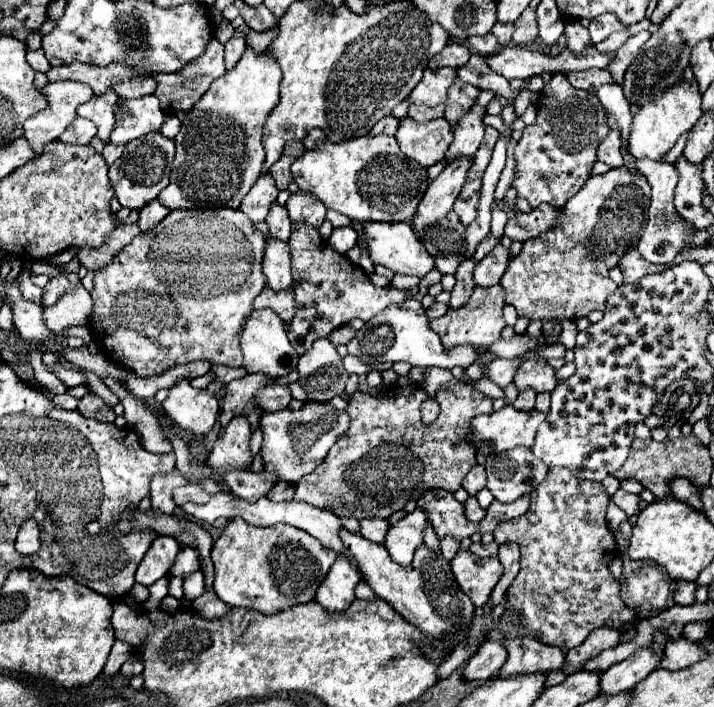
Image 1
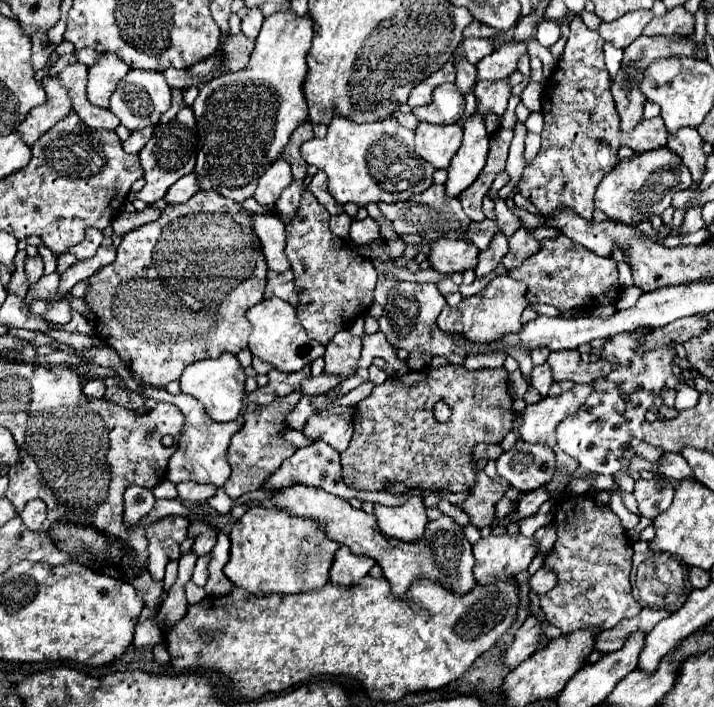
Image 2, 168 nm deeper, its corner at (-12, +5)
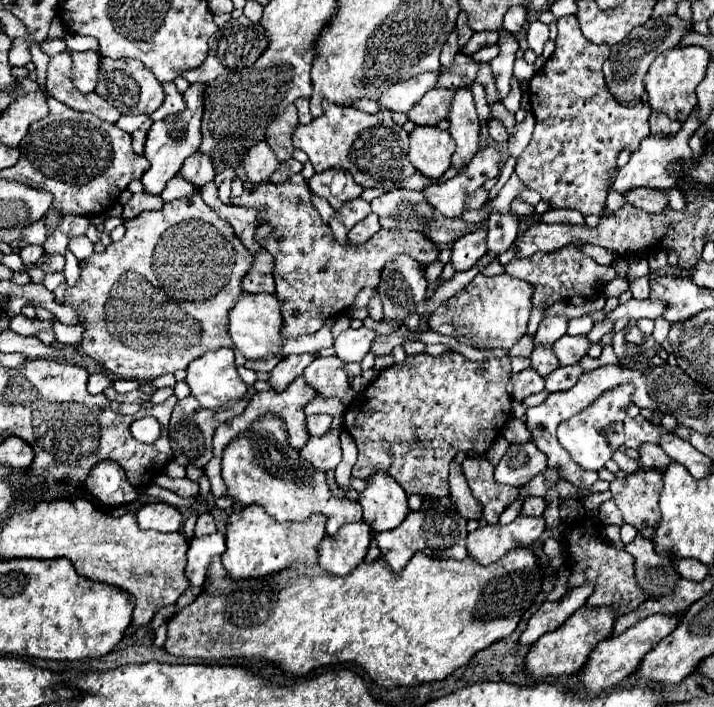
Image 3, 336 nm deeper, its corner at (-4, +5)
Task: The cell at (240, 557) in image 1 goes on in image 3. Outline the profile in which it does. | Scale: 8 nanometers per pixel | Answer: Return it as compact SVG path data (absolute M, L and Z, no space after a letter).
M246 506L240 514L232 514L226 524L226 552L222 554L222 564L234 580L244 578L264 578L280 570L288 570L296 564L316 566L318 546L324 532L326 518L312 516L306 522L276 522L260 506Z

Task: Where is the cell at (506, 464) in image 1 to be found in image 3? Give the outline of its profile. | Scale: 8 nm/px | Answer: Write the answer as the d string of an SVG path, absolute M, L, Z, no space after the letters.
M532 442L512 444L498 462L494 476L496 482L520 488L528 484L536 474L544 472L544 468L546 468L546 456Z

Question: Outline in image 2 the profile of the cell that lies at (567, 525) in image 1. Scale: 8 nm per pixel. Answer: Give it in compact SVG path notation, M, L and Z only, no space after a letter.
M570 496L556 506L554 526L558 540L550 550L544 568L558 574L558 584L540 596L546 620L570 634L584 626L598 630L614 628L624 618L634 618L642 606L632 596L632 540L608 506L598 506L590 496Z

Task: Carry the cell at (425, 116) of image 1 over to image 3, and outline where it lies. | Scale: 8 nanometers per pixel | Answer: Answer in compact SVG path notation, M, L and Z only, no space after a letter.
M432 88L424 94L420 102L408 112L408 118L418 126L436 126L440 120L448 118L448 108L452 102L454 90L446 88Z

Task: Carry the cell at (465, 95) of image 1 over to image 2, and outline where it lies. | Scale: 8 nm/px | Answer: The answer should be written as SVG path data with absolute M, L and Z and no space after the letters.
M454 58L452 62L456 66L456 86L462 94L466 94L476 84L476 68L466 58Z

